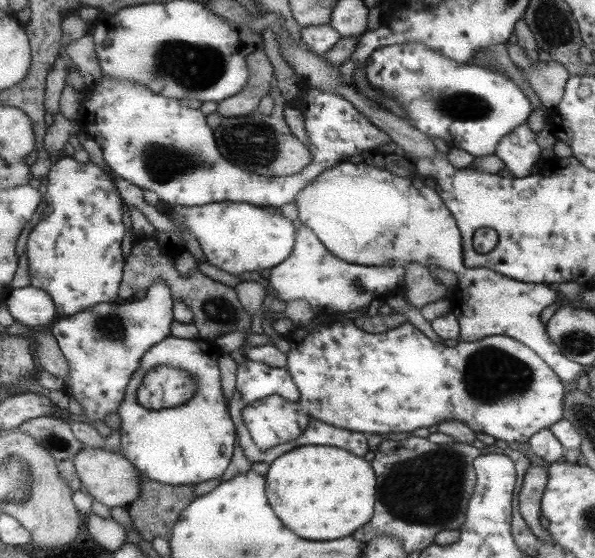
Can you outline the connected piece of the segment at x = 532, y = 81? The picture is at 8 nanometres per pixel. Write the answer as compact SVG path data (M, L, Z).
M506 43L506 49L511 62L522 72L542 106L548 111L557 106L568 77L565 67L551 59L529 64L525 51L517 44Z

